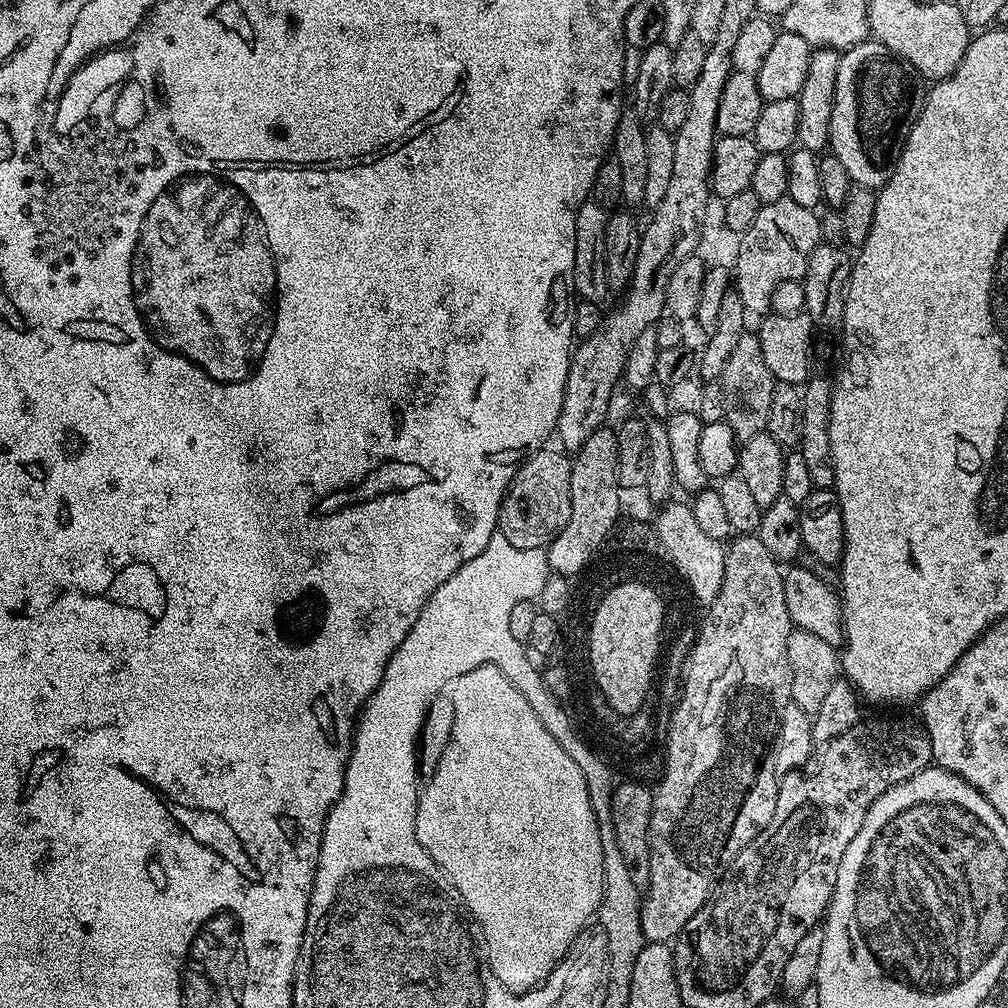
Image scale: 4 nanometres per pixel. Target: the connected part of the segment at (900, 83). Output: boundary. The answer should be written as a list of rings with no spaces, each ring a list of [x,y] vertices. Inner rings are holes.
[[[875,38],[866,39],[841,55],[828,142],[831,155],[836,156],[842,166],[846,166],[846,174],[850,174],[853,185],[879,190],[892,177],[910,130],[922,114],[925,95],[926,81],[920,72]]]

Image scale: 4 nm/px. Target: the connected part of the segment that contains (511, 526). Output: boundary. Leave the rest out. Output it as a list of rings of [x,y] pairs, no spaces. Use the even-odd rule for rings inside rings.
[[[545,446],[521,464],[514,478],[508,483],[504,502],[500,506],[499,531],[504,533],[514,546],[519,548],[547,549],[550,541],[570,522],[570,478],[572,477],[572,460],[564,457],[563,451],[555,452],[552,446]]]

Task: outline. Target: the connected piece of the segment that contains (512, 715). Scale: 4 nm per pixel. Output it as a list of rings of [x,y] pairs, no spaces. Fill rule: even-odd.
[[[483,664],[453,680],[450,685],[450,699],[454,710],[453,729],[450,730],[449,741],[446,742],[441,757],[431,769],[432,777],[429,778],[428,785],[425,788],[423,785],[419,793],[416,802],[416,837],[418,842],[422,842],[426,854],[434,858],[434,862],[444,871],[448,881],[456,887],[468,911],[472,913],[473,920],[480,927],[488,965],[494,978],[502,982],[507,992],[515,994],[529,992],[532,988],[539,988],[544,979],[559,967],[562,958],[572,949],[573,942],[579,938],[581,930],[592,923],[602,902],[604,859],[598,822],[594,818],[590,794],[586,790],[586,778],[578,762],[570,758],[568,750],[558,746],[554,734],[550,734],[550,730],[542,726],[538,714],[530,710],[530,702],[526,702],[526,698],[514,686],[514,682],[510,682],[510,678],[506,678],[506,674],[498,670],[498,666]]]

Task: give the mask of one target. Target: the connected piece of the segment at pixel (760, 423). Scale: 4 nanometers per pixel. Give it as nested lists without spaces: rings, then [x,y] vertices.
[[[746,330],[734,345],[730,358],[726,358],[726,366],[718,381],[724,395],[723,421],[734,430],[737,441],[743,442],[754,438],[754,434],[768,431],[770,401],[774,398],[776,381],[770,374],[770,366],[766,366],[766,358],[762,358],[759,335]]]

